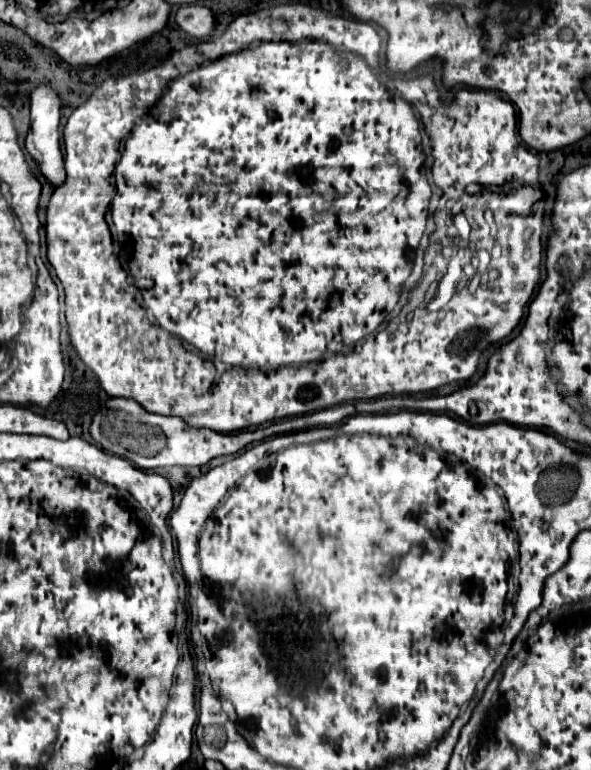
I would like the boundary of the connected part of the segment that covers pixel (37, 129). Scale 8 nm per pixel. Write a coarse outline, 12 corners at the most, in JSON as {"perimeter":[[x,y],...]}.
{"perimeter":[[46,82],[30,94],[26,150],[52,186],[64,182],[60,94]]}

